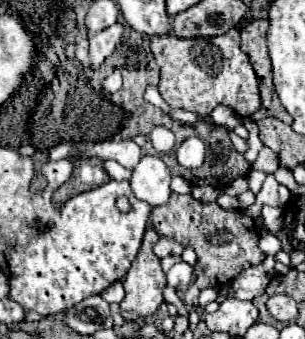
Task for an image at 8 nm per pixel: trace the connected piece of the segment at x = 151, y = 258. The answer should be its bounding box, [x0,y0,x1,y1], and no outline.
[120,227,166,321]

